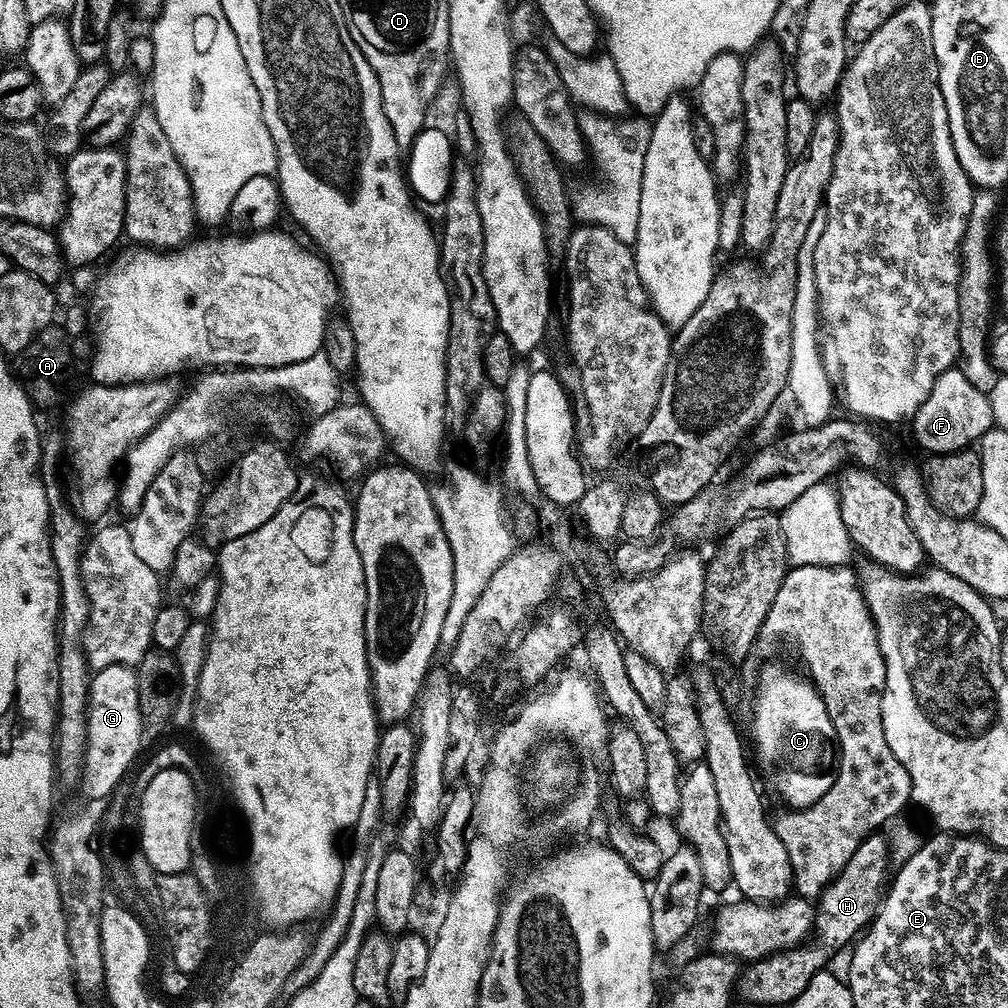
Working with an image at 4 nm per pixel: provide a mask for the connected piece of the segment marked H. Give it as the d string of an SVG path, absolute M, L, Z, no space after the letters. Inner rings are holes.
M880 834L866 837L858 850L850 854L850 862L842 866L840 873L824 887L824 892L818 897L814 908L814 935L811 939L803 946L786 948L782 952L773 952L762 960L751 961L738 977L739 999L741 996L752 1004L791 1005L792 1000L798 998L802 990L806 990L810 978L825 971L827 964L824 963L843 944L851 945L872 923L890 876L888 852L890 856L890 844L885 837L884 840Z

